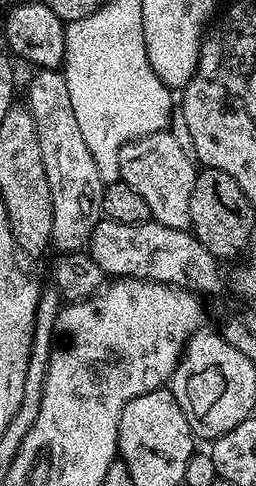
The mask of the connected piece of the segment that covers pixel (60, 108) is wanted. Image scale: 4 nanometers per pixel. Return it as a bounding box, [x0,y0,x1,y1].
[26,69,106,253]

